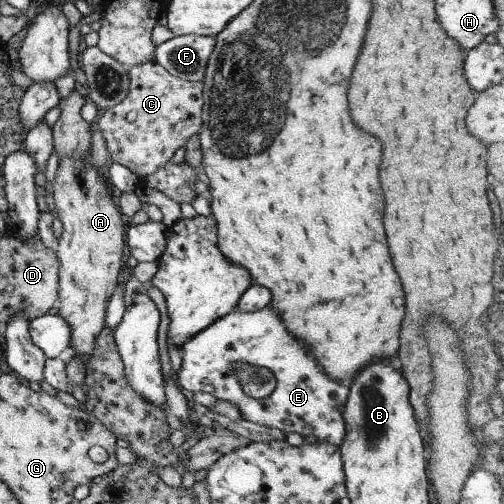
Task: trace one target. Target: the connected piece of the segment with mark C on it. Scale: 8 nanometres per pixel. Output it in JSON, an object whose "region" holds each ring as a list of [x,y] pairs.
{"region":[[[152,60],[129,69],[129,91],[126,98],[118,105],[101,111],[94,126],[99,128],[104,137],[111,162],[126,166],[142,180],[166,166],[176,150],[201,131],[203,104],[203,81],[183,81]]]}

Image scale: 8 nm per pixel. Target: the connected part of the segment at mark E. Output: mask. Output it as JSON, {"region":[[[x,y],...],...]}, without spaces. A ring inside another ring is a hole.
{"region":[[[262,307],[254,312],[246,312],[235,308],[225,317],[218,318],[189,338],[180,348],[182,356],[181,369],[176,372],[175,380],[189,397],[197,392],[208,392],[218,401],[228,401],[238,409],[245,409],[242,418],[254,424],[264,425],[282,432],[298,432],[303,438],[316,436],[320,442],[326,441],[339,447],[346,436],[345,420],[342,407],[349,395],[348,386],[344,382],[332,380],[324,374],[324,370],[316,364],[310,350],[296,340],[284,326],[282,318],[272,308]],[[256,384],[264,390],[263,399],[250,399],[250,386]]]}

